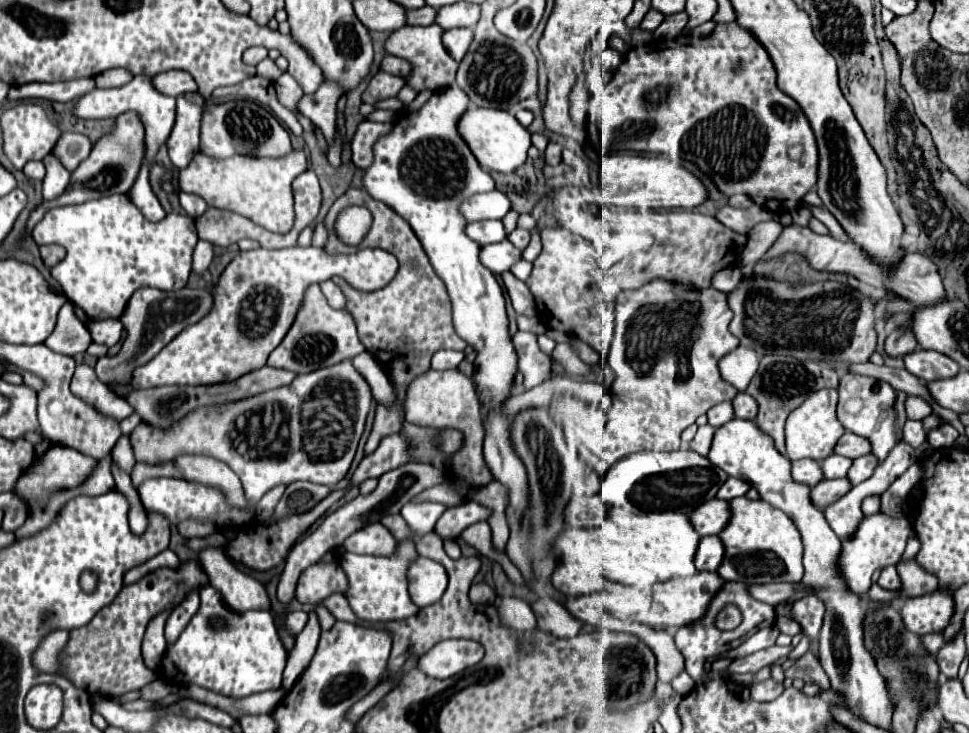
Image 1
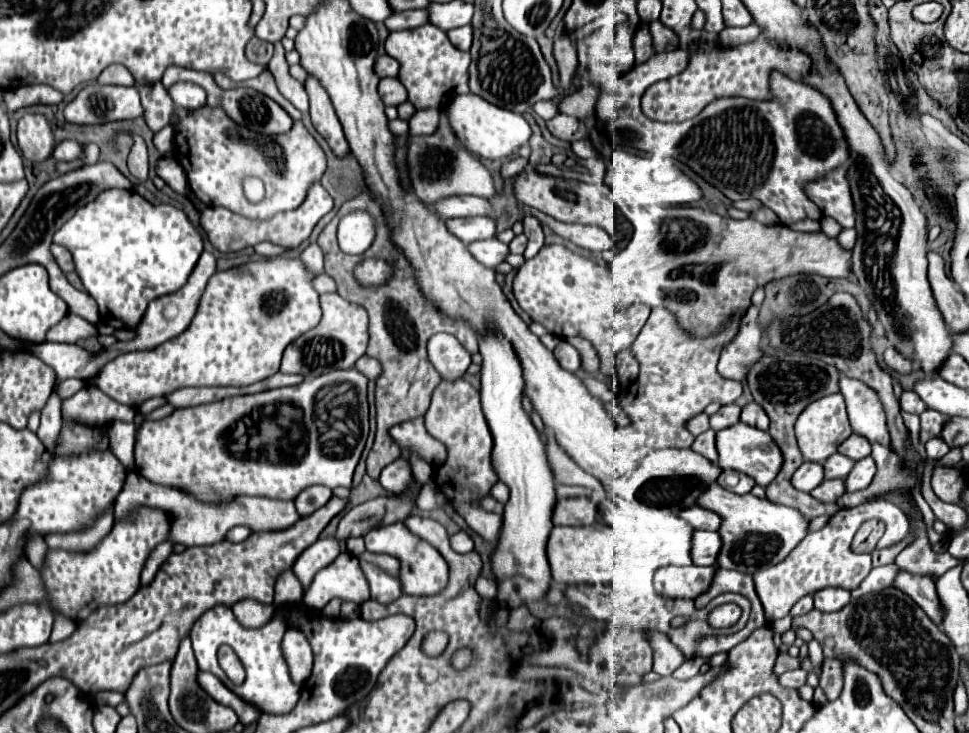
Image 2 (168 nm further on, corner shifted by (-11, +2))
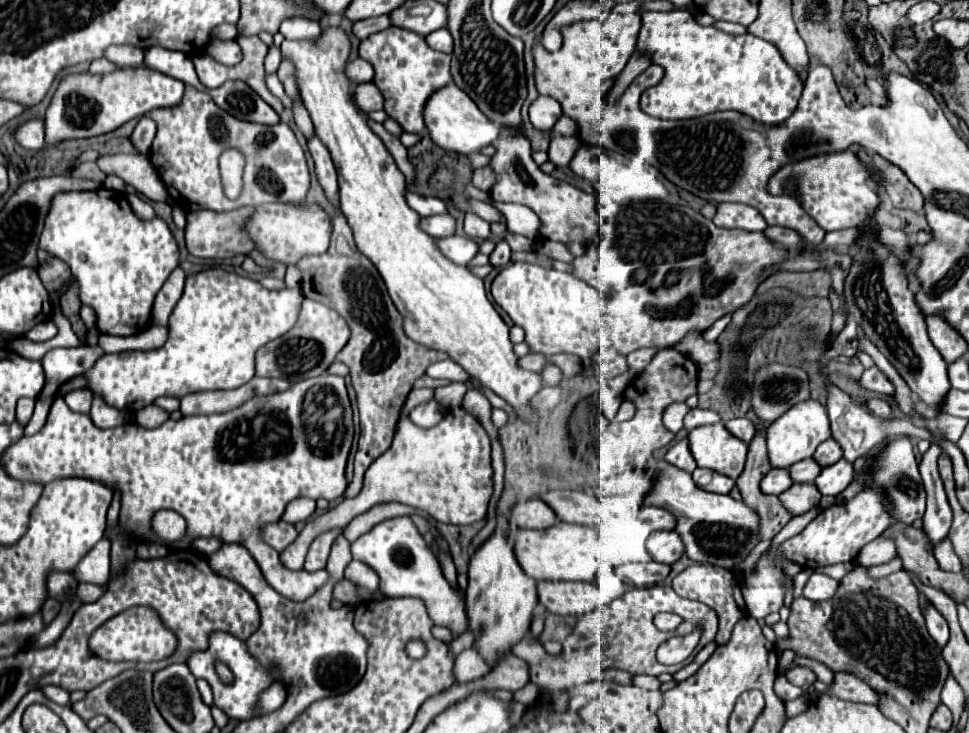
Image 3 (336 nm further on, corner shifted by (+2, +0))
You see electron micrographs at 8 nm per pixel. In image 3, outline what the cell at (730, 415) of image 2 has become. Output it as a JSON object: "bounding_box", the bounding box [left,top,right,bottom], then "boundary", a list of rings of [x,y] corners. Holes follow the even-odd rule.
{"bounding_box":[684,409,720,431],"boundary":[[[690,409],[690,413],[684,419],[686,431],[692,431],[702,425],[712,425],[712,423],[720,423],[720,417],[710,409]]]}

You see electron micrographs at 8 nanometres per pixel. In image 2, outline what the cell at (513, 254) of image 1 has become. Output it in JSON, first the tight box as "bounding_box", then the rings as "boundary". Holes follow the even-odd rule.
{"bounding_box":[467,237,509,267],"boundary":[[[491,237],[485,241],[473,241],[467,245],[467,249],[485,267],[495,267],[495,263],[505,261],[505,255],[509,253],[509,247],[501,243],[497,237]]]}

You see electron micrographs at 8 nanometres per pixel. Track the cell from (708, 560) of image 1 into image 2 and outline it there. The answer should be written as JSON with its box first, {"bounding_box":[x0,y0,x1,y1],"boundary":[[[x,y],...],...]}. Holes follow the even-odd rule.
{"bounding_box":[691,531,719,565],"boundary":[[[693,531],[691,561],[695,565],[713,565],[719,553],[719,535],[713,531]]]}

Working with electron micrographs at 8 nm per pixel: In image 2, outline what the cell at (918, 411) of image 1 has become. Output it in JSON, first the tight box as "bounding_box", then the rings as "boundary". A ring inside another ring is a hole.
{"bounding_box":[899,391,927,415],"boundary":[[[903,391],[899,405],[905,413],[917,413],[917,415],[921,415],[927,409],[927,405],[921,401],[921,397],[915,391]]]}

